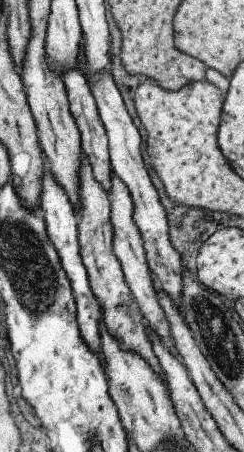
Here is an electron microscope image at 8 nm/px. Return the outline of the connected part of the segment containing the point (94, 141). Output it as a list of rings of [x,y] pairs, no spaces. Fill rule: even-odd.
[[[67,70],[61,75],[61,79],[66,90],[69,112],[80,132],[80,147],[82,154],[91,167],[92,177],[95,179],[95,182],[97,182],[107,194],[110,189],[110,176],[112,175],[110,158],[108,155],[108,142],[103,123],[99,118],[96,104],[90,91],[90,86],[85,76],[76,70]]]

